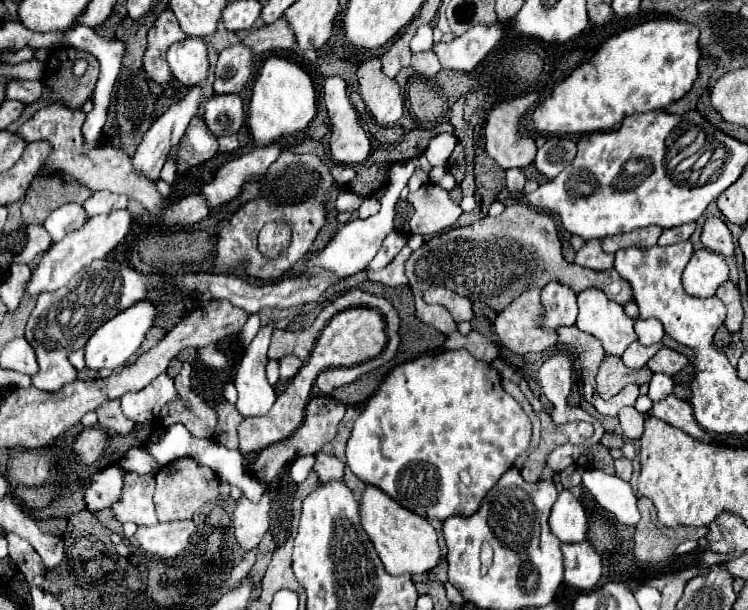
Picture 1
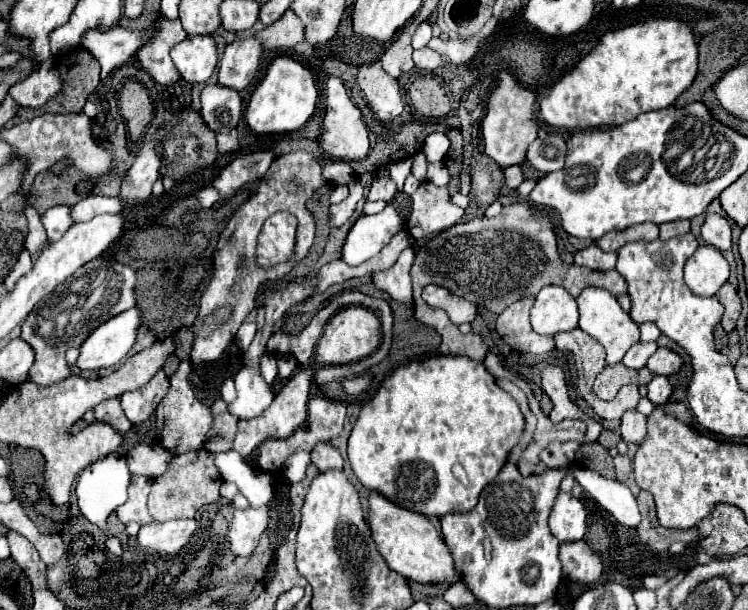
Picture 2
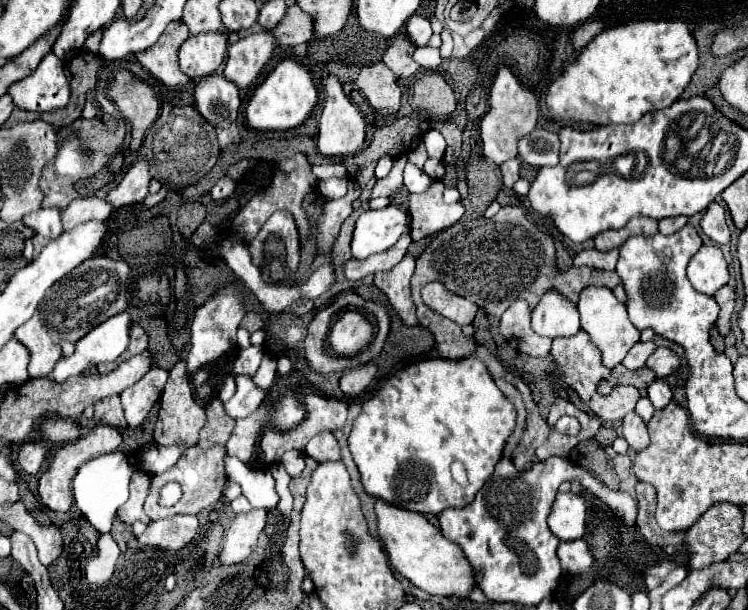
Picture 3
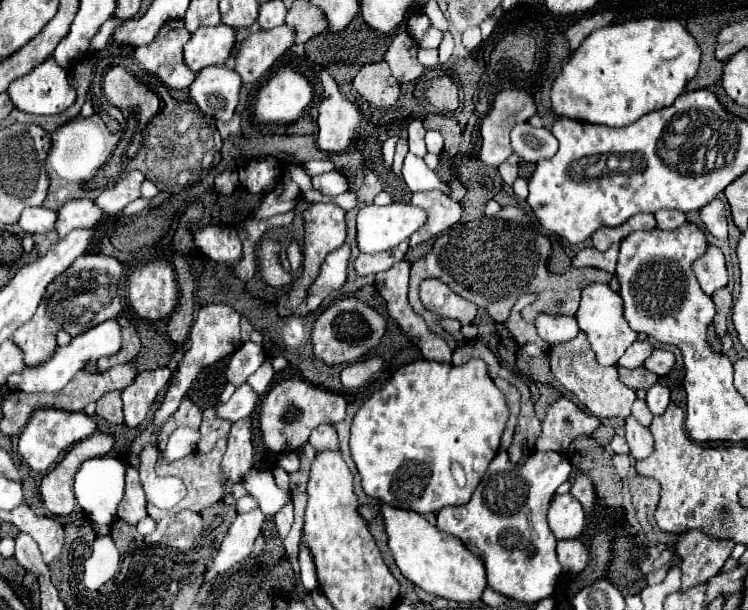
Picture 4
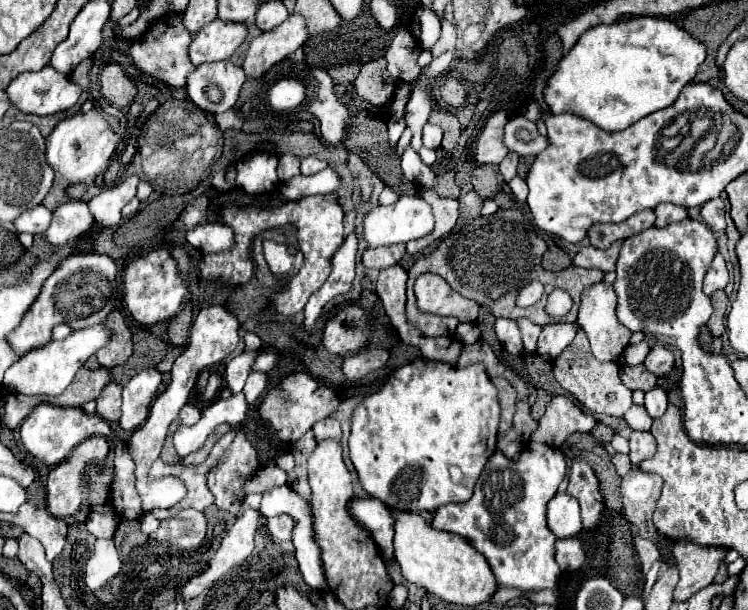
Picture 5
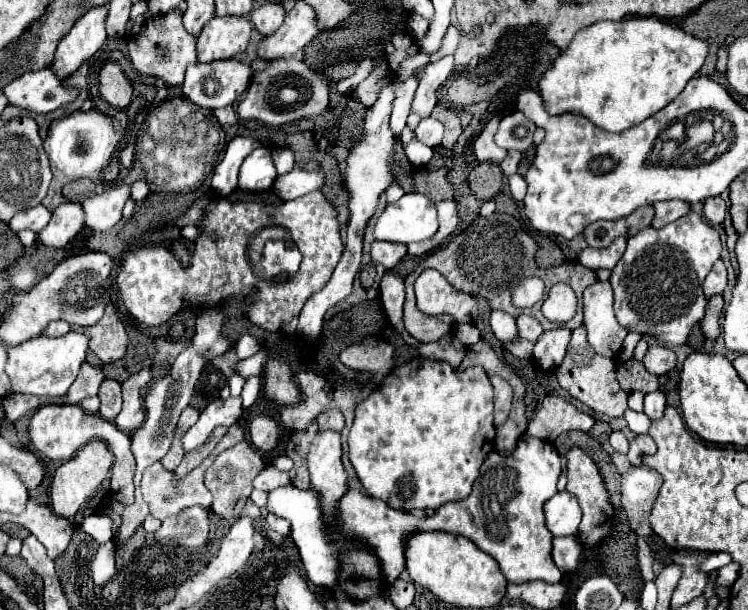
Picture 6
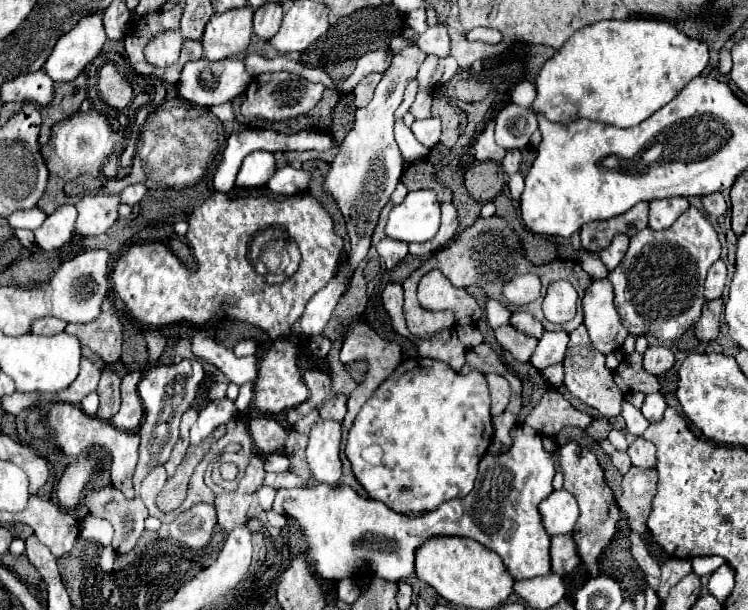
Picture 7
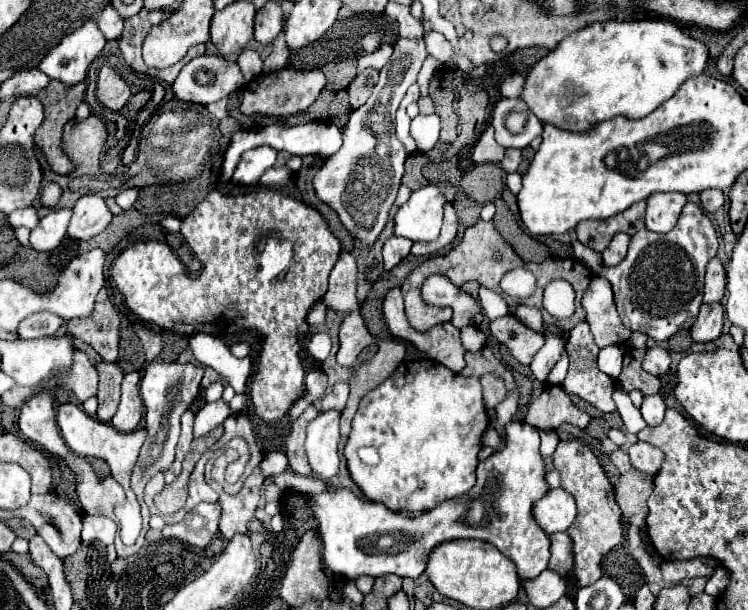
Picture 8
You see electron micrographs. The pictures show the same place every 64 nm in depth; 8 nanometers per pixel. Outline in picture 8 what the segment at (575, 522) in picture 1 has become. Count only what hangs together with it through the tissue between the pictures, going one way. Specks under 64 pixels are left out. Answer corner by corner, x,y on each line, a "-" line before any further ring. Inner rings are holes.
556,488
548,490
532,508
532,516
536,524
546,532
566,532
566,528
576,518
576,504
568,492

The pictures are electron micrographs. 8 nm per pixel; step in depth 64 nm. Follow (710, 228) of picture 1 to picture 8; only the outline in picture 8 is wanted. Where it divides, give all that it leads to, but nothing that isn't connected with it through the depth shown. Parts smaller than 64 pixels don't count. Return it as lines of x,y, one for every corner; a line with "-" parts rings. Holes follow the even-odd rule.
704,190
700,192
700,200
702,200
702,206
708,210
708,212
716,212
718,208
722,208
724,204
724,196
722,196
722,190

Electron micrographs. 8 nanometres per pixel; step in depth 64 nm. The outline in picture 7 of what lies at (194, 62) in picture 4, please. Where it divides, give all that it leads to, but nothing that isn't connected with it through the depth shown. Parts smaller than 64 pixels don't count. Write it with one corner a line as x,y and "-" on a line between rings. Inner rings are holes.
250,6
214,14
202,36
204,58
224,60
246,52
252,36
252,16
254,10

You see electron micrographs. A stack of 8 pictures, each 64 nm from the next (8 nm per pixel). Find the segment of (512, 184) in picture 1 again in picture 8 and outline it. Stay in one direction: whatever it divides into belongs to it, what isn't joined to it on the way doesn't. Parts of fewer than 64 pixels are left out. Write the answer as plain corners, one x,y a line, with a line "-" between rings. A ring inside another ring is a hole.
508,148
504,160
500,162
500,166
504,168
504,172
516,172
518,166
520,166
520,160
522,160
520,150
518,148

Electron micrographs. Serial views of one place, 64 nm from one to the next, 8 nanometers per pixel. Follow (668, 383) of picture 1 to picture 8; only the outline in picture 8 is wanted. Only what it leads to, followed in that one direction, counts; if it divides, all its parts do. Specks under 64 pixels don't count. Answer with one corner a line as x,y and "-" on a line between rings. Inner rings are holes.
660,394
646,396
642,406
640,406
640,412
642,412
648,426
658,426
662,422
662,418
664,418
664,410
666,410
666,404
664,404

